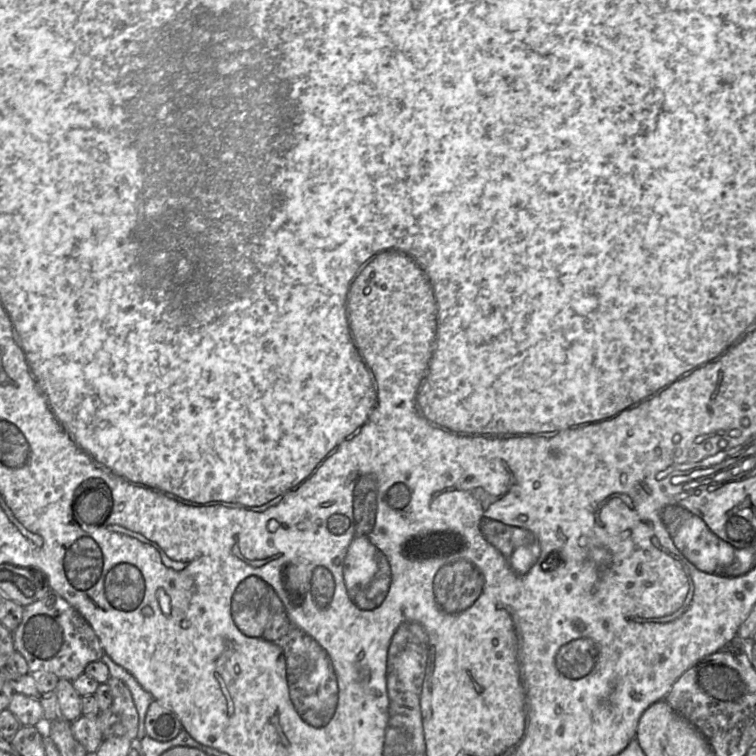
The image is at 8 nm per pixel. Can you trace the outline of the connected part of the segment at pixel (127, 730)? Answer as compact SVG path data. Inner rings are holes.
M110 676L106 683L113 700L107 710L98 714L103 739L123 737L133 741L138 733L139 717L131 692L118 678Z

